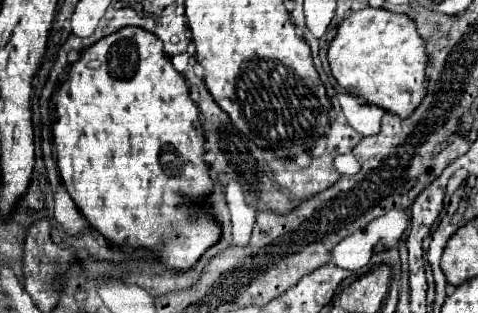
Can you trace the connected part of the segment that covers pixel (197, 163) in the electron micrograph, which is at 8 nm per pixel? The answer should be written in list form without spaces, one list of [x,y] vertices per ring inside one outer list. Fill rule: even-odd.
[[[123,27],[123,29],[115,31],[115,33],[99,39],[95,45],[91,45],[89,49],[85,49],[81,53],[79,61],[75,61],[71,65],[67,81],[63,81],[59,91],[57,91],[55,109],[57,109],[57,123],[53,125],[53,143],[55,143],[55,153],[57,153],[59,175],[63,179],[63,185],[67,187],[71,199],[79,207],[79,211],[87,217],[91,227],[99,229],[99,233],[107,241],[111,241],[113,245],[149,247],[161,257],[161,261],[165,265],[169,265],[173,269],[181,269],[181,271],[193,267],[195,261],[203,255],[203,251],[219,241],[219,235],[221,235],[219,225],[209,215],[205,215],[203,211],[197,211],[195,207],[191,207],[191,203],[199,201],[201,197],[205,197],[213,189],[213,181],[209,177],[209,167],[207,167],[207,163],[203,159],[205,137],[203,137],[203,129],[201,129],[201,121],[199,121],[199,109],[189,97],[189,87],[187,87],[185,77],[179,71],[175,71],[173,63],[167,59],[165,51],[163,51],[163,43],[159,43],[159,37],[147,33],[147,31],[139,29],[139,27]],[[91,61],[99,61],[101,65],[93,69],[93,67],[87,65]]]

